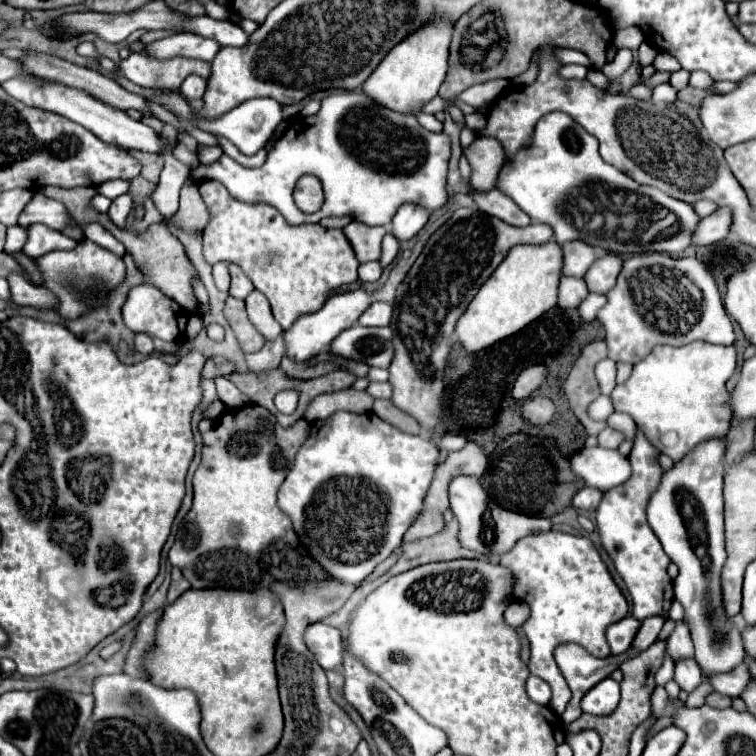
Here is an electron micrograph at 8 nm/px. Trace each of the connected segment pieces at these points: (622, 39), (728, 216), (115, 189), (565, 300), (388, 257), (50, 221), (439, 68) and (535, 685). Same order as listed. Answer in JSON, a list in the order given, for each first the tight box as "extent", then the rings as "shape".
[{"extent":[613,28,643,50],"shape":[[[623,28],[623,30],[617,30],[615,36],[613,36],[613,44],[617,48],[631,48],[631,50],[637,50],[639,44],[643,42],[643,34],[641,30],[637,28]]]},{"extent":[693,208,733,244],"shape":[[[727,208],[715,210],[711,216],[703,218],[693,234],[695,244],[715,244],[729,236],[733,224],[733,212]]]},{"extent":[99,180,131,200],"shape":[[[125,180],[105,182],[105,184],[101,184],[101,186],[99,186],[99,194],[103,194],[103,196],[107,196],[107,198],[115,200],[117,196],[127,194],[127,192],[129,192],[129,186],[131,186],[131,182],[125,182]]]},{"extent":[559,278,589,310],"shape":[[[561,278],[561,284],[559,284],[559,306],[563,310],[569,310],[569,308],[577,308],[585,296],[589,294],[589,288],[585,286],[585,280],[583,278]]]},{"extent":[379,232,399,266],"shape":[[[387,232],[385,238],[383,238],[383,256],[381,256],[381,260],[379,260],[381,266],[391,264],[393,258],[397,256],[397,252],[399,252],[399,240],[397,240],[391,232]]]},{"extent":[19,192,71,230],"shape":[[[37,192],[33,196],[33,200],[21,212],[19,222],[33,222],[33,224],[39,222],[53,230],[63,230],[67,224],[71,224],[71,214],[67,212],[67,208],[61,202],[51,200]]]},{"extent":[363,22,453,114],"shape":[[[437,22],[437,26],[425,26],[425,30],[417,30],[411,34],[401,46],[393,46],[389,58],[373,70],[373,74],[365,80],[363,92],[371,96],[377,104],[387,106],[395,112],[417,114],[423,104],[437,96],[441,82],[445,80],[449,68],[449,42],[453,36],[453,22]]]},{"extent":[527,676,551,706],"shape":[[[529,676],[529,680],[527,680],[527,694],[537,704],[545,704],[547,706],[549,700],[551,700],[551,688],[549,688],[549,684],[543,682],[537,676]]]}]

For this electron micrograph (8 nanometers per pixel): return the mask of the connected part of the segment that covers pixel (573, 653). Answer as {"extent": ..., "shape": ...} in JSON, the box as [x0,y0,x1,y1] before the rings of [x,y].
{"extent":[555,642,627,724],"shape":[[[565,642],[555,648],[555,662],[573,692],[573,698],[563,712],[565,724],[575,722],[581,716],[581,698],[587,694],[587,690],[603,678],[611,676],[611,672],[617,670],[625,658],[627,654],[595,658],[593,654],[585,652],[583,646],[577,646],[573,642]]]}

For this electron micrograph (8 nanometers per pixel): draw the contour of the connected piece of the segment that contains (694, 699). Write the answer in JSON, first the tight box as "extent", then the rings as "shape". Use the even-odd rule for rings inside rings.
{"extent":[685,681,714,708],"shape":[[[703,681],[693,692],[688,695],[685,705],[689,708],[700,707],[705,704],[705,698],[714,692],[707,681]]]}

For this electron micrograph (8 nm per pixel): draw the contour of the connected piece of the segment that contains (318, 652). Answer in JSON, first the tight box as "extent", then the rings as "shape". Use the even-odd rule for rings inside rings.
{"extent":[305,622,343,670],"shape":[[[323,622],[311,624],[305,632],[305,644],[323,670],[333,670],[343,664],[343,640],[337,628]]]}

